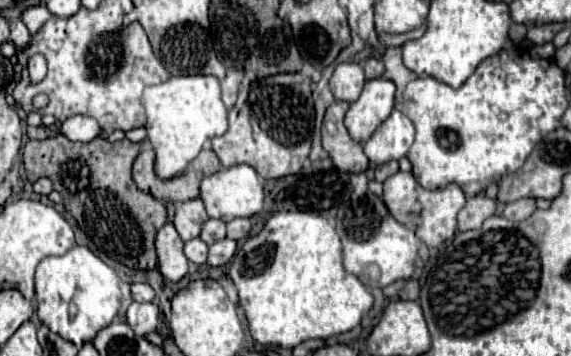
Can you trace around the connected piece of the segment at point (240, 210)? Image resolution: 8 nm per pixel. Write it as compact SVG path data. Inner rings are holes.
M237 164L231 168L221 168L219 172L205 176L201 182L201 200L205 202L209 218L219 218L229 222L233 218L247 218L263 208L263 180L261 176L247 164Z

